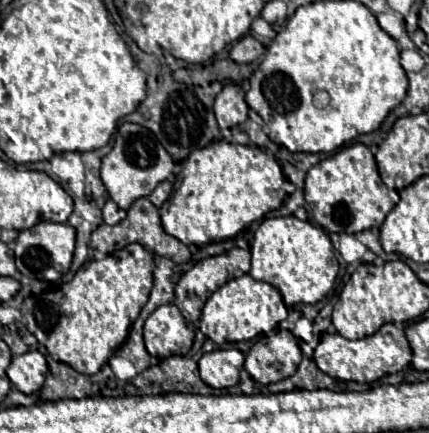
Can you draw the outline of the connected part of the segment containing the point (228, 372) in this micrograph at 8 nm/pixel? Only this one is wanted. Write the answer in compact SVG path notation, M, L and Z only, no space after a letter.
M214 349L198 361L200 379L214 389L228 389L238 383L238 373L244 365L244 355L238 349Z

